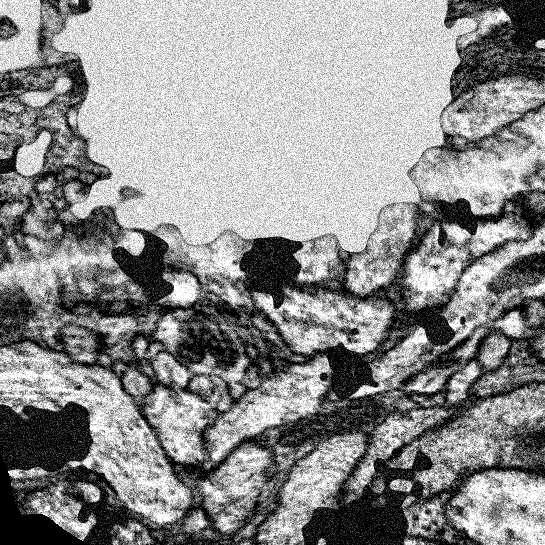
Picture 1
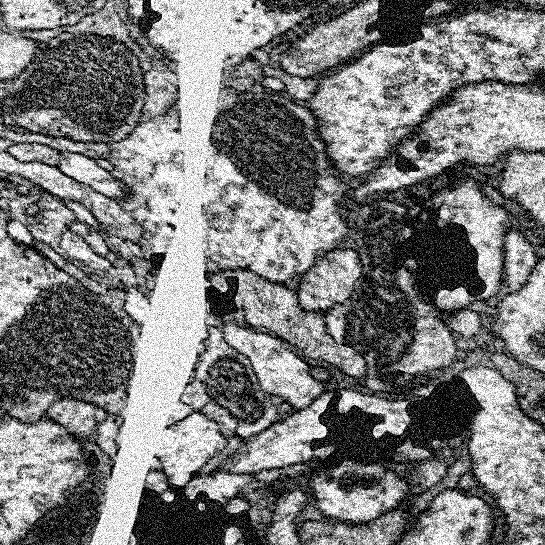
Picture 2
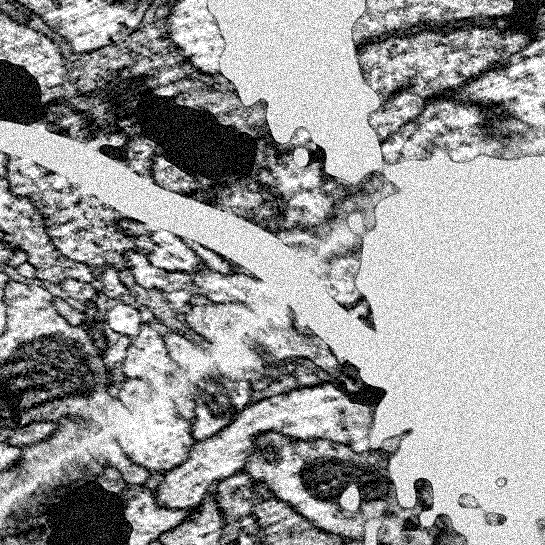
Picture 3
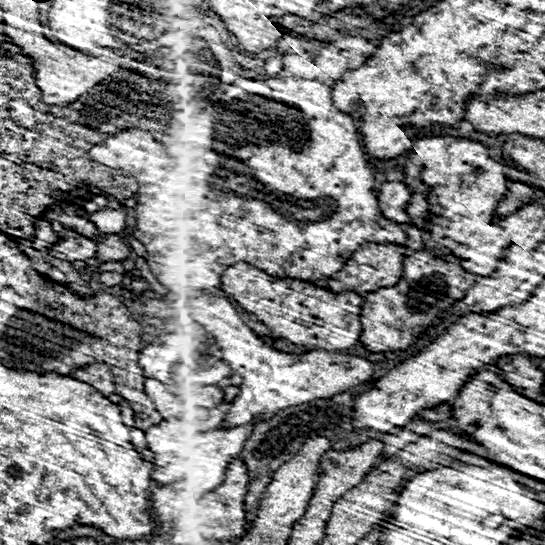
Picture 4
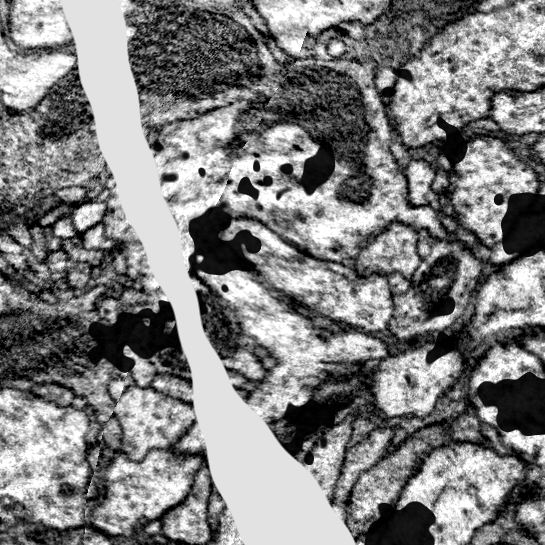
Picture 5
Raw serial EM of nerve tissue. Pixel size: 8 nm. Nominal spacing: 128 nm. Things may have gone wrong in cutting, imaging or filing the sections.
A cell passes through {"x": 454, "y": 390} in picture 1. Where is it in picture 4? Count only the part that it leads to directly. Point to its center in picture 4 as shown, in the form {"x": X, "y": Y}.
{"x": 539, "y": 445}

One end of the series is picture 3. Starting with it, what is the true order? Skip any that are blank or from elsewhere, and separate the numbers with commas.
3, 2, 5, 4, 1

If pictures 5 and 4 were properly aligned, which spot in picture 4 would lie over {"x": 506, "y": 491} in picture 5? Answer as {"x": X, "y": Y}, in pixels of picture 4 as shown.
{"x": 494, "y": 514}

